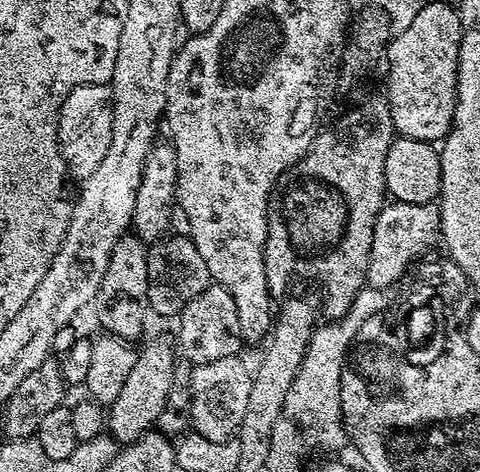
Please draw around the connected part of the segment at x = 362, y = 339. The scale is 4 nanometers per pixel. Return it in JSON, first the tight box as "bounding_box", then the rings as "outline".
{"bounding_box":[344,319,428,402],"outline":[[[374,319],[359,325],[354,338],[349,339],[346,349],[344,373],[363,385],[364,392],[372,402],[390,402],[398,400],[407,390],[414,391],[426,385],[428,365],[425,363],[425,341],[423,341],[422,365],[409,363],[406,351],[413,338],[413,323],[409,319],[403,321],[383,321]]]}

